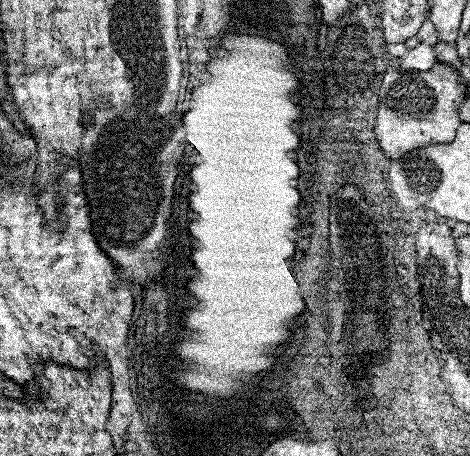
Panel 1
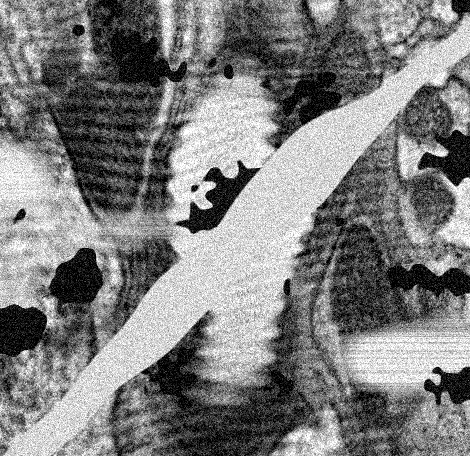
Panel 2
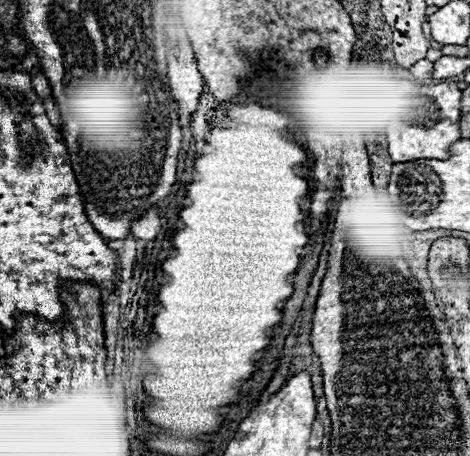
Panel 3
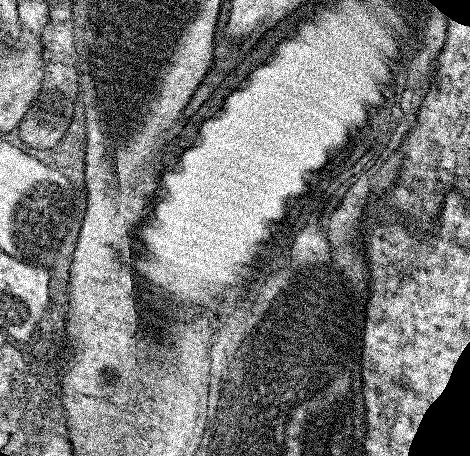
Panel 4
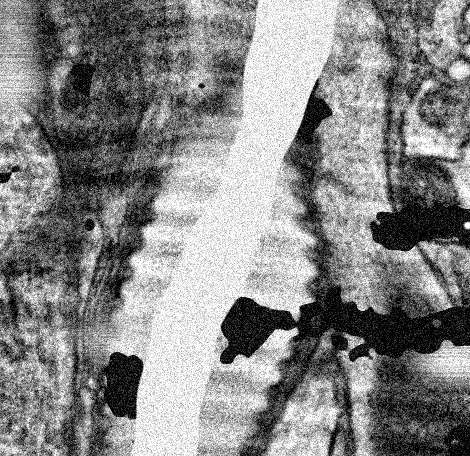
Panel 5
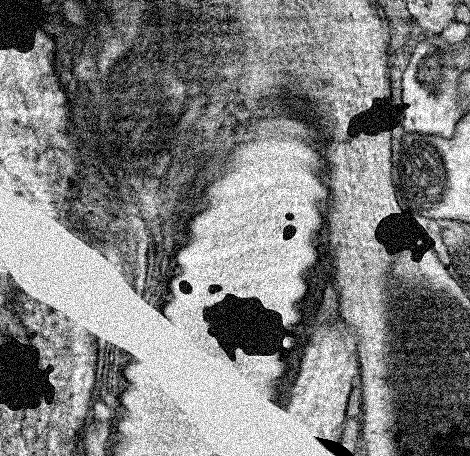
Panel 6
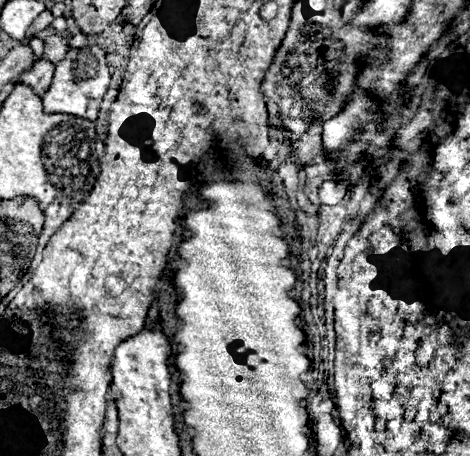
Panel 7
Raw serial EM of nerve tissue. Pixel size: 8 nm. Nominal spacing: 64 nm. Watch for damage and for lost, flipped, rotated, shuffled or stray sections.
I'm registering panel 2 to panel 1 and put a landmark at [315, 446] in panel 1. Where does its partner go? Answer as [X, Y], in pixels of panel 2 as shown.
[324, 434]

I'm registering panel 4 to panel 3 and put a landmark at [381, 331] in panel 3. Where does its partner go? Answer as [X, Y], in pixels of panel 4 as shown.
[136, 48]

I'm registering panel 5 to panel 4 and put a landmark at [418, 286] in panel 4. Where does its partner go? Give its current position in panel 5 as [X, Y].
[18, 228]

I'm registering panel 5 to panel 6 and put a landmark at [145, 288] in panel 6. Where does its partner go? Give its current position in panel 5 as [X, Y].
[91, 294]

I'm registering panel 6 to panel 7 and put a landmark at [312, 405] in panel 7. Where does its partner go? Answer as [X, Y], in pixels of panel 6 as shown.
[113, 409]

